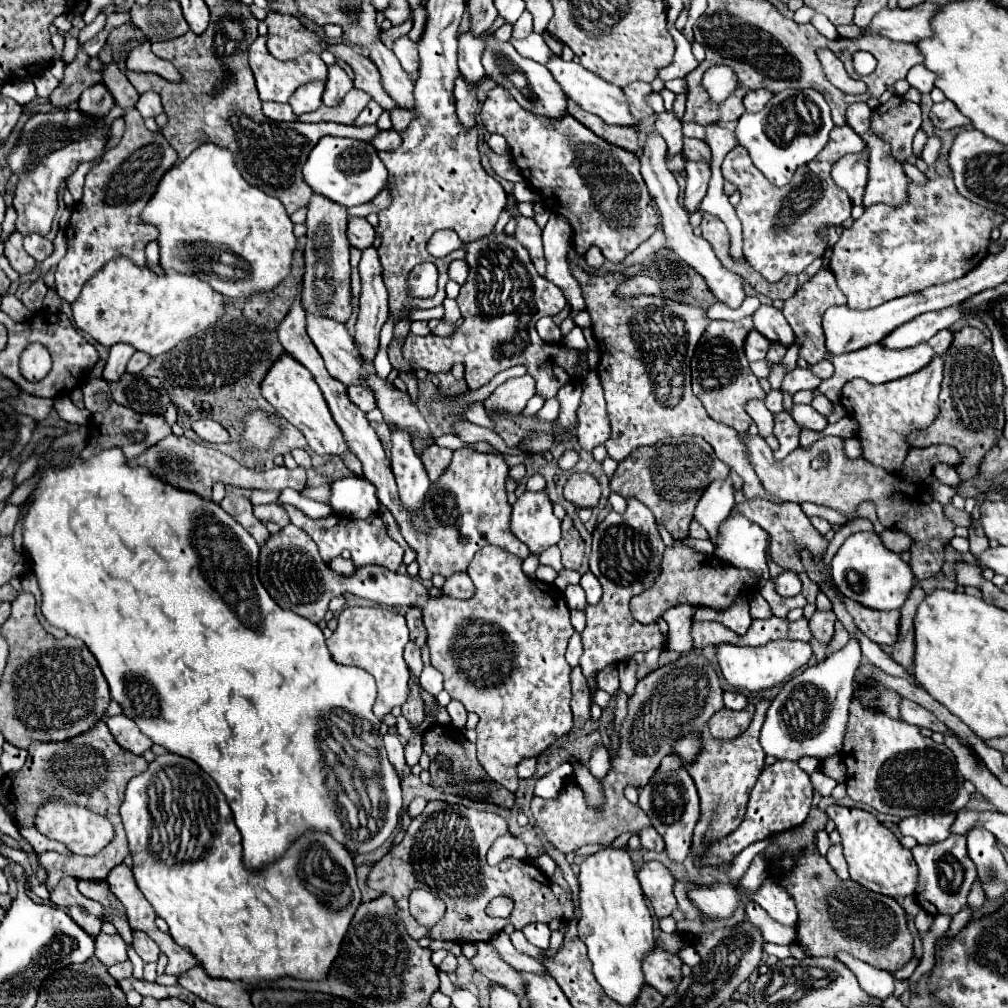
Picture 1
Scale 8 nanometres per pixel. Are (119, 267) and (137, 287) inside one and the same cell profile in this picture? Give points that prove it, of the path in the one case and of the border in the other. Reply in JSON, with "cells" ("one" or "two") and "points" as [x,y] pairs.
{"cells":"one","points":[[128,279]]}

